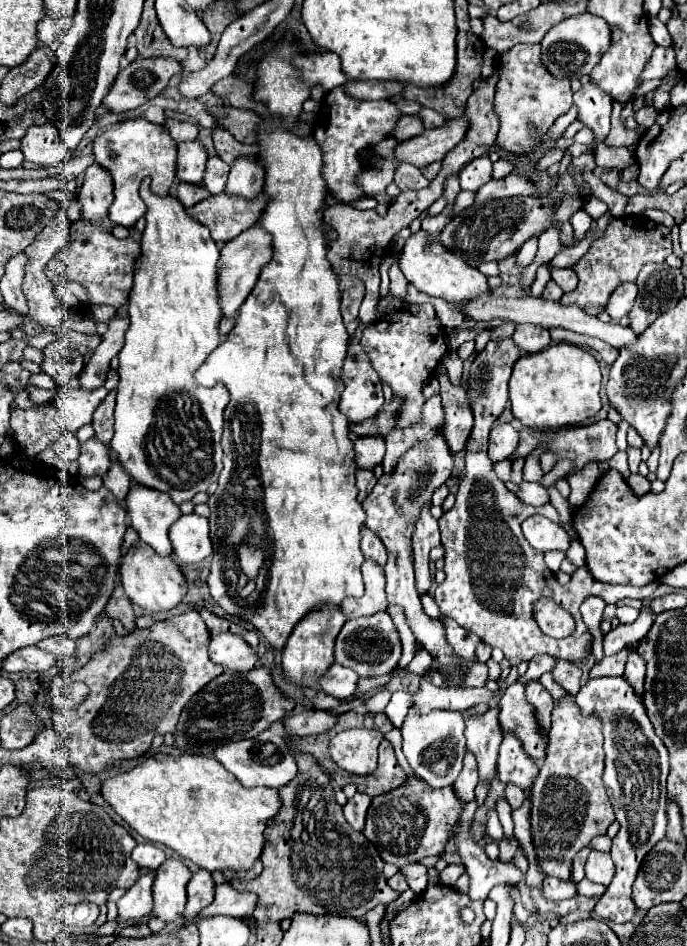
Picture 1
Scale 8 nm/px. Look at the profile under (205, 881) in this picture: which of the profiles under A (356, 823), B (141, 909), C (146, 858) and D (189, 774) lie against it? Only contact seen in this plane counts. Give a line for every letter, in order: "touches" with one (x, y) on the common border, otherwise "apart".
A: apart
B: apart
C: apart
D: touches (204, 869)

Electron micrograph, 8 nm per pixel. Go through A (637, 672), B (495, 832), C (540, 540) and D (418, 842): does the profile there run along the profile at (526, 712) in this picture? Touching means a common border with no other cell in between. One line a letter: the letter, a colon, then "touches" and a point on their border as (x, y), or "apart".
A: apart
B: apart
C: apart
D: apart

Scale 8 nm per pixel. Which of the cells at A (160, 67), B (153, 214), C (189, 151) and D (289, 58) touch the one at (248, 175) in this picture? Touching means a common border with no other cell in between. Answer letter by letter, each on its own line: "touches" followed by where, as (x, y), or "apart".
A: apart
B: apart
C: apart
D: touches (263, 170)

